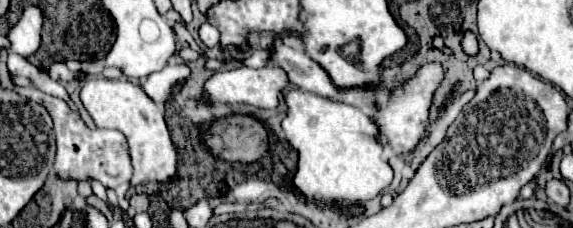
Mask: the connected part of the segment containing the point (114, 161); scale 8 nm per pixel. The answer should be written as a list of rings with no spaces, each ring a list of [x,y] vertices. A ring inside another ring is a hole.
[[[35,90],[35,100],[43,104],[53,122],[55,122],[55,136],[57,136],[57,158],[55,158],[55,174],[61,180],[97,180],[105,188],[117,188],[123,182],[129,182],[133,176],[133,166],[129,158],[129,148],[125,142],[125,134],[119,130],[91,130],[83,118],[69,108],[69,104],[61,98],[43,94],[41,90]]]

